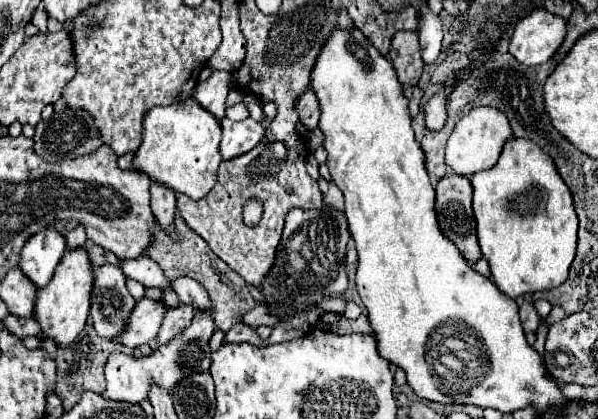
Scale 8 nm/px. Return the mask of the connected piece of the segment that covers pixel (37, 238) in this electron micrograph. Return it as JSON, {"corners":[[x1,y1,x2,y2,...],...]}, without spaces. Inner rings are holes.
{"corners":[[43,229,27,239,19,255,19,269,35,283,37,287,51,281,55,265,65,253,65,237,55,229]]}

